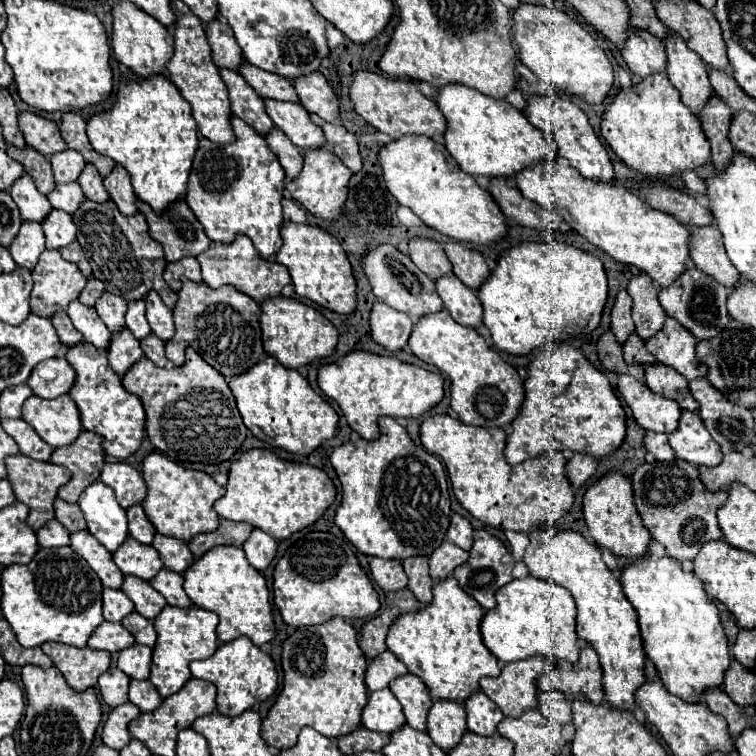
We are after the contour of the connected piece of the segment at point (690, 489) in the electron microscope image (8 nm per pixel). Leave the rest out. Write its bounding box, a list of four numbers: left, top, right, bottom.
[632,460,728,562]

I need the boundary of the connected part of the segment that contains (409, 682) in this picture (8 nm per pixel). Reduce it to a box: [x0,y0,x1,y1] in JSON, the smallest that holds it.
[390,674,432,732]

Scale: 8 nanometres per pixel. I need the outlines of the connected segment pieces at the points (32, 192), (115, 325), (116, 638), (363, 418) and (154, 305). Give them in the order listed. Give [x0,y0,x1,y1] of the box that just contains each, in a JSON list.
[[10,174,52,224],[96,292,128,334],[88,622,134,652],[318,352,444,440],[146,292,174,342]]

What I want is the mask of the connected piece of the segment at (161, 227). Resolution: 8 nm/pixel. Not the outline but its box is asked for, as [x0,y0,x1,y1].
[138,200,212,262]

